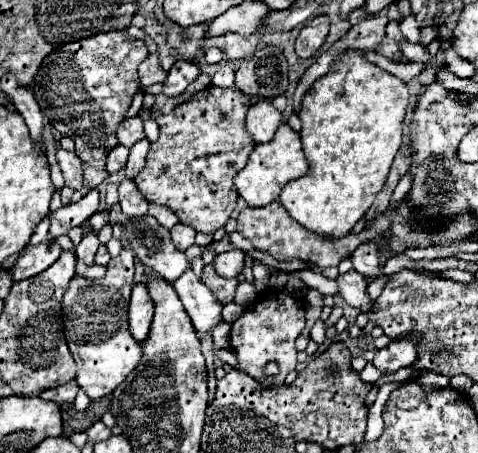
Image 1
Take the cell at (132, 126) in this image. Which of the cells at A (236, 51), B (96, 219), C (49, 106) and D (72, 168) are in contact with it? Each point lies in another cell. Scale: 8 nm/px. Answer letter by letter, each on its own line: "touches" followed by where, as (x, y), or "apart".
A: apart
B: apart
C: touches (116, 131)
D: apart

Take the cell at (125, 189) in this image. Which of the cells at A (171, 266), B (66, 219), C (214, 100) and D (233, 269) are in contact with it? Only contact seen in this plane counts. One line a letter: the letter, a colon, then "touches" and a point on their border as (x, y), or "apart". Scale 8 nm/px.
A: touches (138, 217)
B: apart
C: touches (140, 191)
D: apart

